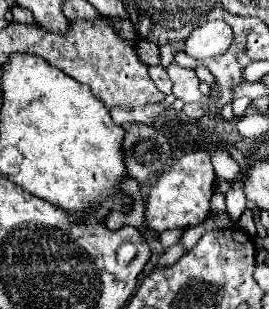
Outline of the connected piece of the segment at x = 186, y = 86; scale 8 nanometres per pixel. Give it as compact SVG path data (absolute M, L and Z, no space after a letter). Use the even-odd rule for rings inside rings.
M171 63L167 67L167 73L169 73L169 79L173 81L173 95L177 99L181 99L185 103L191 103L191 101L199 103L205 109L209 97L199 93L199 79L193 69L185 69L185 67Z

